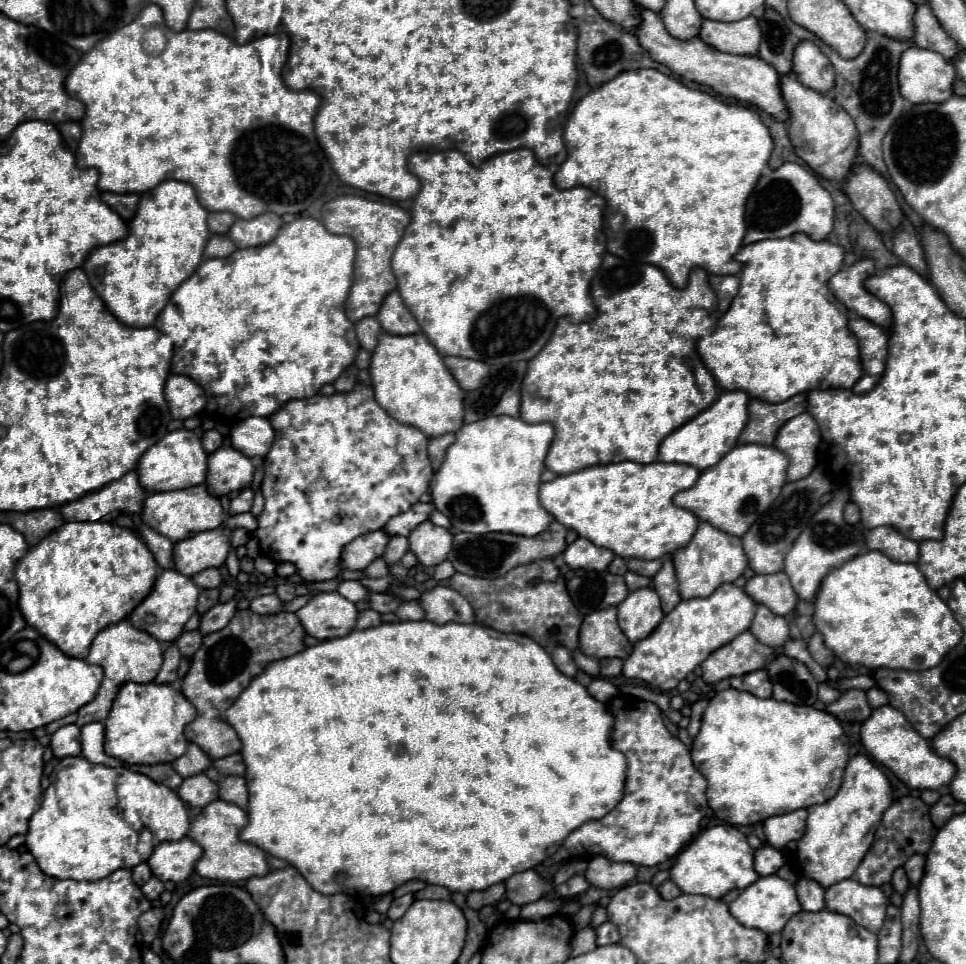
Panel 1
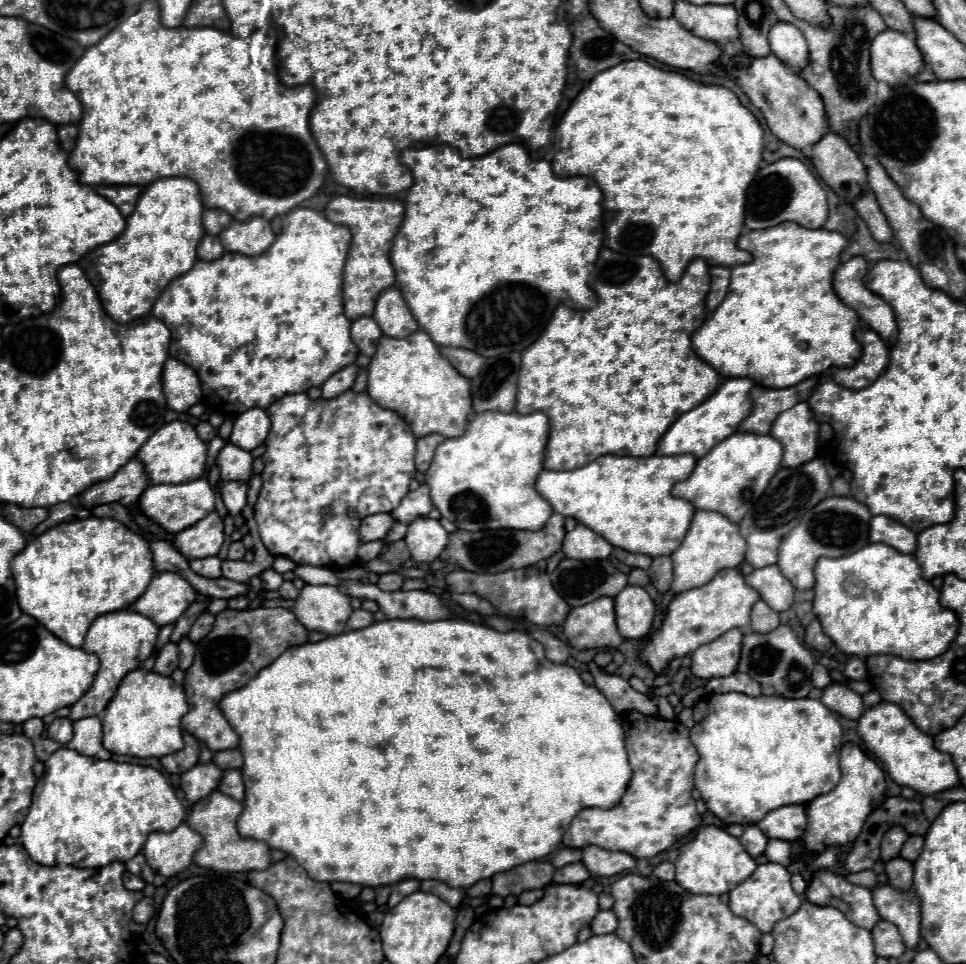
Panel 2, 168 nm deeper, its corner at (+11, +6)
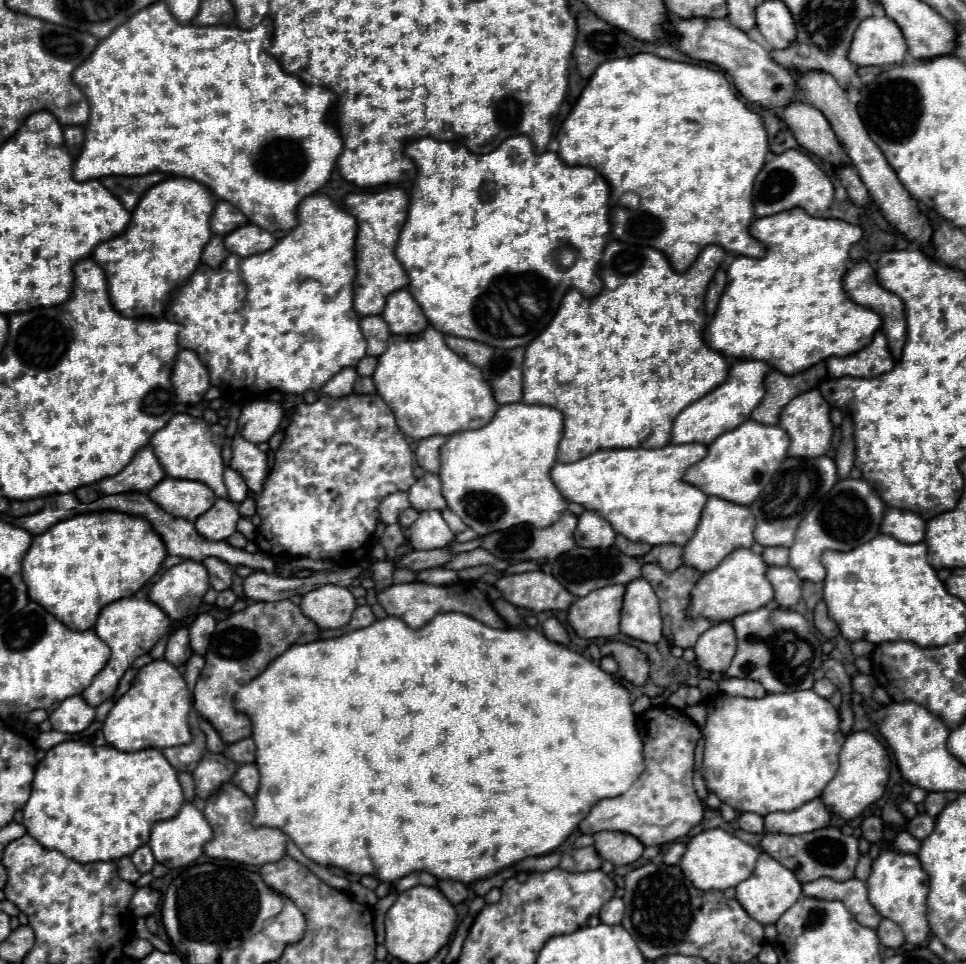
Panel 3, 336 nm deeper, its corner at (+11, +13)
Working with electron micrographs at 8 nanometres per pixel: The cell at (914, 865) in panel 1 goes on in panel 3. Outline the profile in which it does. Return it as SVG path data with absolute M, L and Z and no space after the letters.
M918 814L916 818L912 818L908 824L906 824L906 830L918 838L918 840L924 840L932 830L934 830L934 818L928 816L928 814Z

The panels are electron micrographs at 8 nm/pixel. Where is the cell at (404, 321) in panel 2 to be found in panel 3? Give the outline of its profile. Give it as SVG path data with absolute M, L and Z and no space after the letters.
M396 290L386 298L382 318L388 322L390 332L400 336L418 334L428 328L428 318L408 290Z

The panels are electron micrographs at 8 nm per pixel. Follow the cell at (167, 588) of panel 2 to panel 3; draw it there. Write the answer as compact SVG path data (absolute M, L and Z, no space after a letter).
M182 560L168 568L148 592L148 598L156 602L172 620L182 620L198 610L206 590L210 588L208 570L194 560Z

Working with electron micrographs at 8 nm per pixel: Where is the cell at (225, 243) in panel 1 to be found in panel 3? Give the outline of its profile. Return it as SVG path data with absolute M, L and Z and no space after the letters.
M214 236L210 240L210 244L204 248L202 254L202 262L208 264L210 268L220 268L220 264L228 258L228 250L222 244L222 236Z

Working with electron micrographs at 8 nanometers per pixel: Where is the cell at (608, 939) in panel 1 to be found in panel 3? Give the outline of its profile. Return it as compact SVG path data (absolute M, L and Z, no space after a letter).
M612 898L610 902L606 902L600 910L600 920L604 924L620 924L624 914L624 902L622 898Z

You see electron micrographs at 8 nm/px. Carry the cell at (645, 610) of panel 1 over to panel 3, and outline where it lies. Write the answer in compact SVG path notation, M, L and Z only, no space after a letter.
M638 578L636 582L630 582L626 586L620 632L650 644L656 644L662 638L658 598L644 578Z

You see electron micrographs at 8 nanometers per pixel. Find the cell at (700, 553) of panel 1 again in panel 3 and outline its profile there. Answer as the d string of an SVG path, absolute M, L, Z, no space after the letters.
M710 496L704 510L702 510L702 518L700 518L700 524L696 528L694 538L684 546L684 564L692 566L700 572L714 570L732 550L736 550L740 546L750 548L756 542L754 528L756 528L756 520L754 520L748 506L732 504L732 502L722 500L718 496Z

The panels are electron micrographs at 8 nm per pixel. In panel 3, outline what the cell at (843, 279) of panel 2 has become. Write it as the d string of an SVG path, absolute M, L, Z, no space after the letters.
M858 262L858 264L854 264L852 270L848 270L848 274L846 274L846 278L844 278L844 290L848 292L848 296L850 296L856 304L860 304L860 306L864 306L864 308L870 308L870 310L874 310L876 314L882 316L882 320L884 320L882 332L886 334L886 338L888 338L888 348L892 350L892 356L894 356L894 360L898 362L898 360L902 358L902 348L904 348L904 342L906 342L906 314L904 314L904 302L902 302L896 294L888 292L886 288L882 288L882 286L878 284L876 272L870 268L868 262Z

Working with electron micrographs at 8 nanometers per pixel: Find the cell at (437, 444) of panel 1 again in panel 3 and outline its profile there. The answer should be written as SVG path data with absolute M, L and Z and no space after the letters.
M432 436L418 442L416 460L426 472L436 474L440 470L440 448L444 442L446 442L444 436Z

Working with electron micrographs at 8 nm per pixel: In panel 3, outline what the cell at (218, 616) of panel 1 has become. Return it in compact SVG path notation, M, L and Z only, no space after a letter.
M200 614L192 624L190 624L190 646L194 650L194 654L204 656L208 650L208 642L210 642L210 634L216 628L216 620L210 614Z

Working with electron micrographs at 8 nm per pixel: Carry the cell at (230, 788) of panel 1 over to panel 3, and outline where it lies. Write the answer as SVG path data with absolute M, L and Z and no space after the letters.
M254 764L238 766L238 770L236 770L234 778L232 778L232 784L240 786L240 790L244 790L248 796L256 796L258 782L260 782L260 774L258 774Z

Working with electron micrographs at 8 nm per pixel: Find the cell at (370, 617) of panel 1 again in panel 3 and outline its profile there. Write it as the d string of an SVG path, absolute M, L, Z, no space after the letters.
M358 606L358 608L354 610L354 614L352 614L352 620L350 620L350 624L348 624L348 630L366 628L366 626L370 626L374 620L376 620L376 618L374 618L370 606Z

